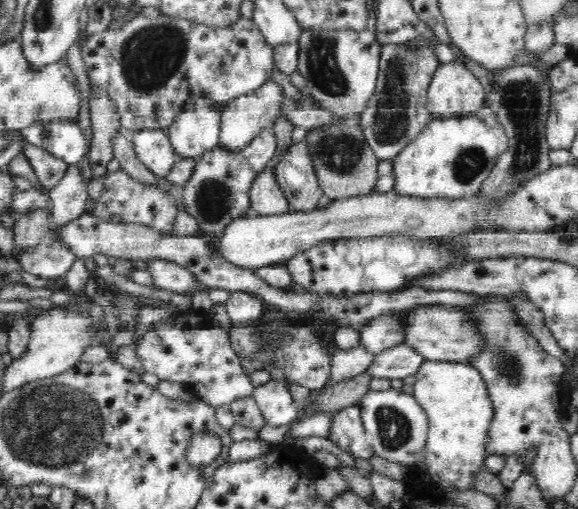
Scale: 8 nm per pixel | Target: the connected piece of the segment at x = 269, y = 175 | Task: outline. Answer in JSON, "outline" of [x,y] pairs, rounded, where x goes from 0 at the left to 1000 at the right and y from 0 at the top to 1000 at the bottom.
{"outline":[[[498,283],[481,287],[478,303],[471,306],[467,318],[446,340],[443,354],[436,358],[431,373],[433,415],[446,424],[491,420],[502,417],[497,389],[491,385],[484,363],[476,350],[474,326],[481,322],[481,310],[495,299]]]}

